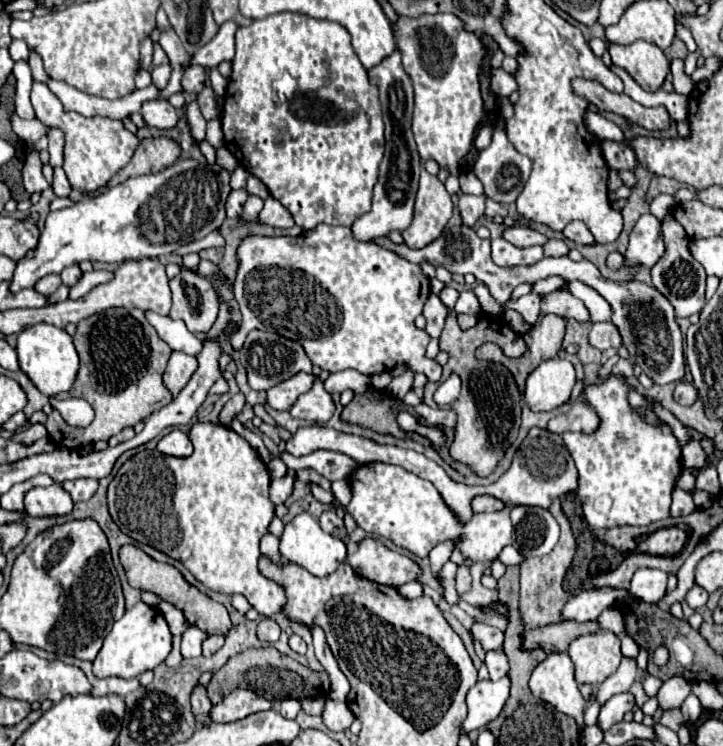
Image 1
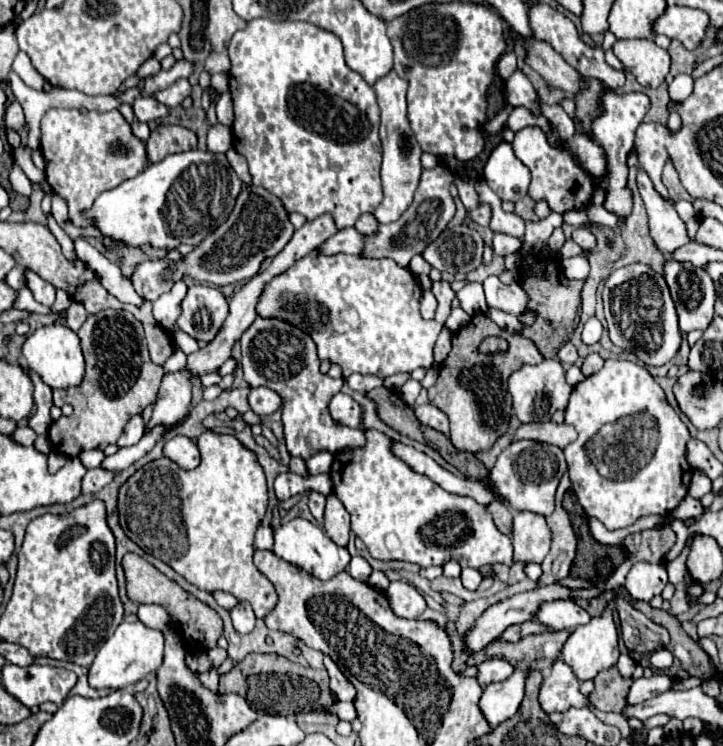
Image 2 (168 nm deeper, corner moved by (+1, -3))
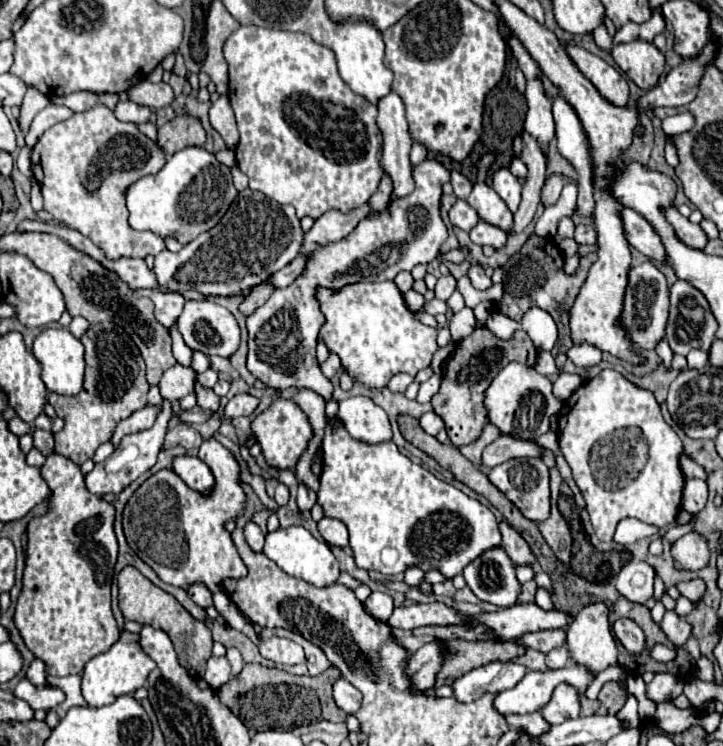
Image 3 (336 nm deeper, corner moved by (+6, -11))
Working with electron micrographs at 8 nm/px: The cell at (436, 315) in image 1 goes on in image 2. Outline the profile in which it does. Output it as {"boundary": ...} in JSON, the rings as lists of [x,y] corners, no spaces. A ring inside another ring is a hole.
{"boundary":[[[435,281],[433,283],[433,295],[435,295],[435,299],[439,301],[439,307],[437,307],[437,313],[435,313],[435,321],[437,323],[445,323],[445,319],[449,317],[449,311],[451,311],[451,301],[453,301],[453,297],[455,297],[455,291],[451,289],[451,285],[447,283],[447,281]]]}

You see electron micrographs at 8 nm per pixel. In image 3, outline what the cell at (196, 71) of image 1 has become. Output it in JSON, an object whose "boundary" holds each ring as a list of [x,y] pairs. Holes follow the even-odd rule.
{"boundary":[[[148,79],[136,83],[134,87],[128,89],[130,99],[138,105],[146,105],[150,109],[162,109],[174,103],[174,91],[168,83],[160,81],[160,83],[150,83]]]}

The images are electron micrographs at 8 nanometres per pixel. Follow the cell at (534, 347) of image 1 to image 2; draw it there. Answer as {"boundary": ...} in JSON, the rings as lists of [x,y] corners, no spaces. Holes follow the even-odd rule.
{"boundary":[[[537,259],[529,271],[521,271],[521,287],[529,297],[525,311],[535,313],[535,321],[531,327],[523,327],[521,335],[535,341],[545,359],[557,355],[563,343],[567,343],[573,331],[579,325],[579,309],[581,309],[581,289],[585,281],[571,281],[563,275],[559,259]]]}

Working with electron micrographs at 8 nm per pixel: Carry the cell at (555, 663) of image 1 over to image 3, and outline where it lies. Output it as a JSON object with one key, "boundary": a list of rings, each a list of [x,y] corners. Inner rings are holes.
{"boundary":[[[560,683],[546,707],[542,707],[542,717],[550,725],[564,723],[566,719],[576,719],[580,715],[580,695],[568,683]]]}

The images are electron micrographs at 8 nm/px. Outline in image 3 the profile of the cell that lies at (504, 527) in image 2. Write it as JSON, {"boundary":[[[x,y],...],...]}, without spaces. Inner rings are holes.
{"boundary":[[[502,521],[498,525],[498,529],[500,529],[500,535],[502,535],[502,547],[516,565],[530,565],[530,563],[536,561],[528,543],[520,537],[518,531],[514,531],[506,521]]]}

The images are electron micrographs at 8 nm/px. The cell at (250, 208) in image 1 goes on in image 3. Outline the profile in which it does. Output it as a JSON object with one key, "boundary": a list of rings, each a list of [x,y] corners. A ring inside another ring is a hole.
{"boundary":[[[244,189],[238,193],[222,221],[198,235],[194,241],[182,247],[180,253],[170,253],[164,249],[154,261],[154,275],[168,291],[200,291],[202,295],[234,295],[238,291],[250,289],[270,277],[274,271],[286,267],[292,259],[300,255],[302,229],[300,219],[292,205],[280,205],[258,191]]]}

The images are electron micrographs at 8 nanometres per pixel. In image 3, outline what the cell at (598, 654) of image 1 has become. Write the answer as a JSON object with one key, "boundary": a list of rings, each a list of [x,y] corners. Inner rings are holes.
{"boundary":[[[592,603],[574,617],[574,621],[566,629],[566,647],[570,651],[570,659],[576,665],[590,667],[590,671],[594,671],[594,675],[604,671],[606,667],[612,667],[618,663],[616,661],[618,647],[616,647],[616,639],[612,635],[610,623],[608,623],[608,607],[604,603]]]}

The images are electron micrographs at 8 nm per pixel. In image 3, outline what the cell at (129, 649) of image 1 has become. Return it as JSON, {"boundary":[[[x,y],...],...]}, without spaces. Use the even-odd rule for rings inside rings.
{"boundary":[[[122,631],[120,639],[102,655],[90,659],[82,673],[82,695],[90,707],[102,707],[114,703],[120,695],[132,695],[146,683],[148,673],[154,669],[150,655],[138,647],[138,633]]]}

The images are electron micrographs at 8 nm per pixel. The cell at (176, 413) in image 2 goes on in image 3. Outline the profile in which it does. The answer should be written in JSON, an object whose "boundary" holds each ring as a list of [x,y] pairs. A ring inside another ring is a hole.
{"boundary":[[[162,401],[162,411],[158,413],[154,425],[148,429],[148,431],[140,431],[140,433],[134,433],[130,437],[124,437],[120,447],[116,447],[116,451],[112,453],[112,457],[108,457],[104,463],[96,465],[88,475],[86,475],[86,489],[94,495],[106,495],[106,493],[120,493],[124,487],[128,487],[134,479],[138,479],[144,471],[148,471],[154,463],[156,463],[156,457],[164,445],[164,437],[166,437],[166,431],[168,431],[168,423],[170,419],[174,417],[174,411],[172,411],[172,403],[170,401]]]}

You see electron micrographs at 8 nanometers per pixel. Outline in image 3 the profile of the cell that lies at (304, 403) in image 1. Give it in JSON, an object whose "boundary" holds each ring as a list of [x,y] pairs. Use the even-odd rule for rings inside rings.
{"boundary":[[[350,397],[340,401],[338,419],[354,439],[366,443],[380,443],[392,437],[388,415],[368,397]]]}

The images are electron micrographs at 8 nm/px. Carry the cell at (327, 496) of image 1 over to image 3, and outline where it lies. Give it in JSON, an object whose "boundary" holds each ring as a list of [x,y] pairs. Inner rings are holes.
{"boundary":[[[322,517],[318,521],[318,531],[330,547],[340,547],[342,549],[342,547],[348,545],[348,531],[346,531],[346,525],[340,519]]]}

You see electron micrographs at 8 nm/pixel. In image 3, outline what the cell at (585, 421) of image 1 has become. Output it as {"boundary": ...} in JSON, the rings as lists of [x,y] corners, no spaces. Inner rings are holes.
{"boundary":[[[502,435],[490,443],[482,453],[482,467],[492,469],[514,457],[542,457],[544,449],[536,441],[516,439],[512,435]]]}

